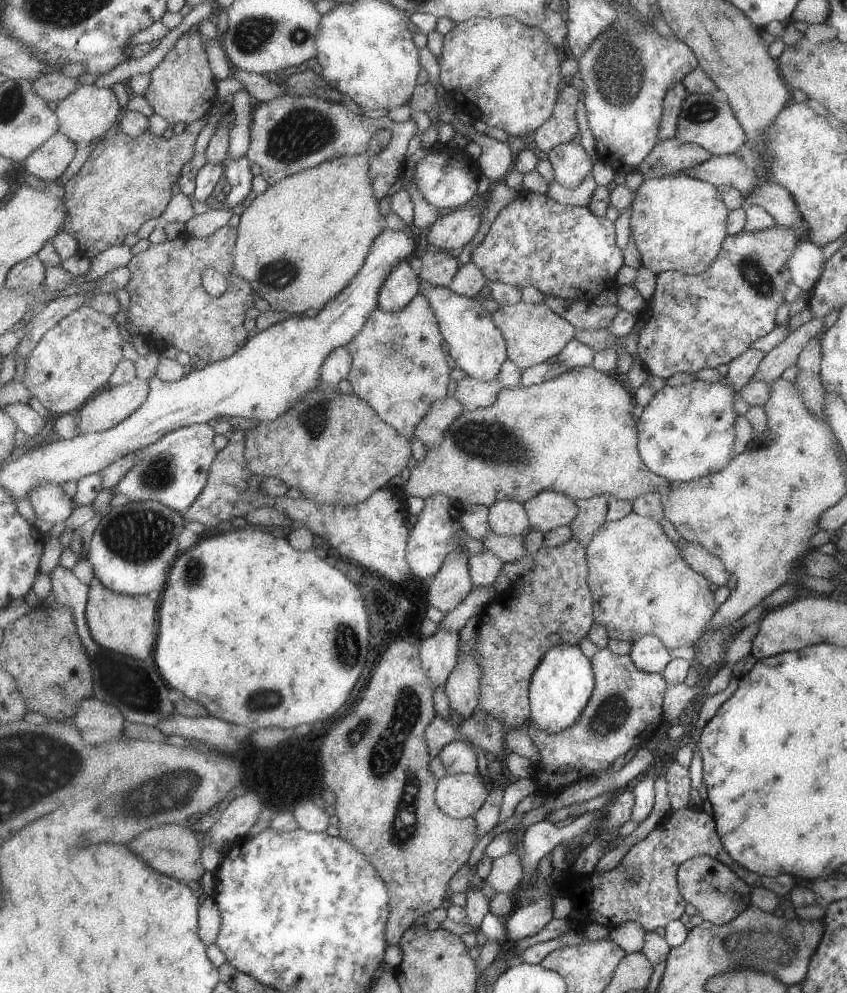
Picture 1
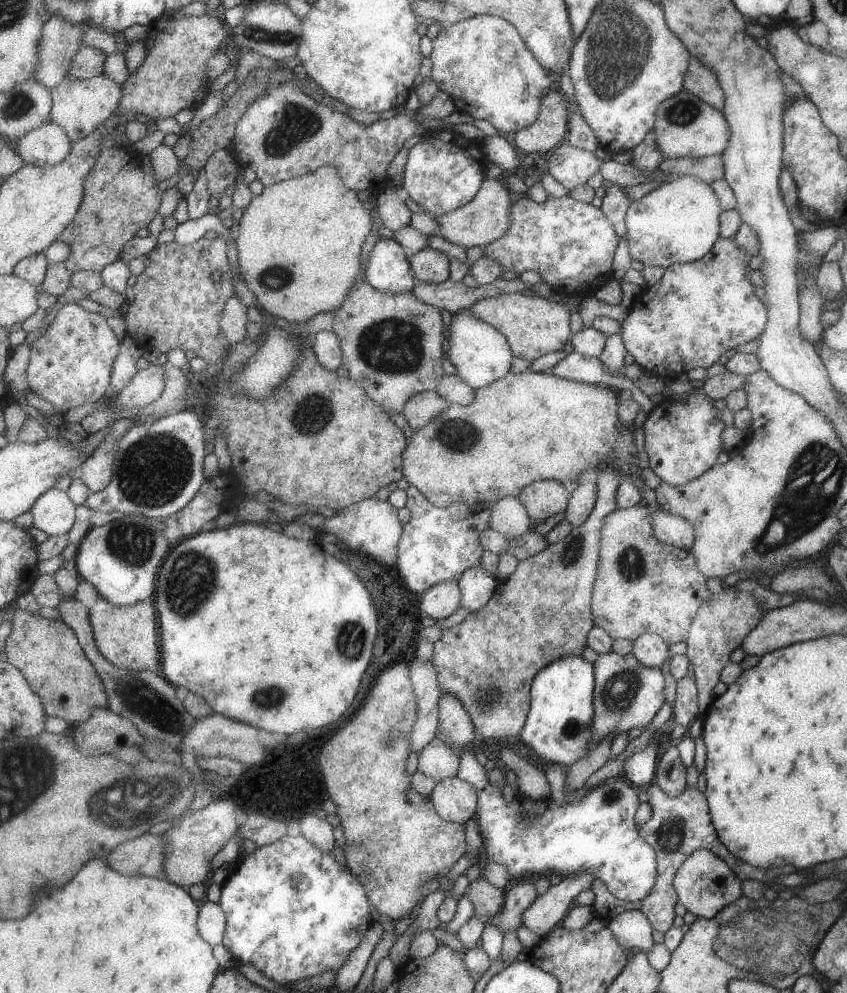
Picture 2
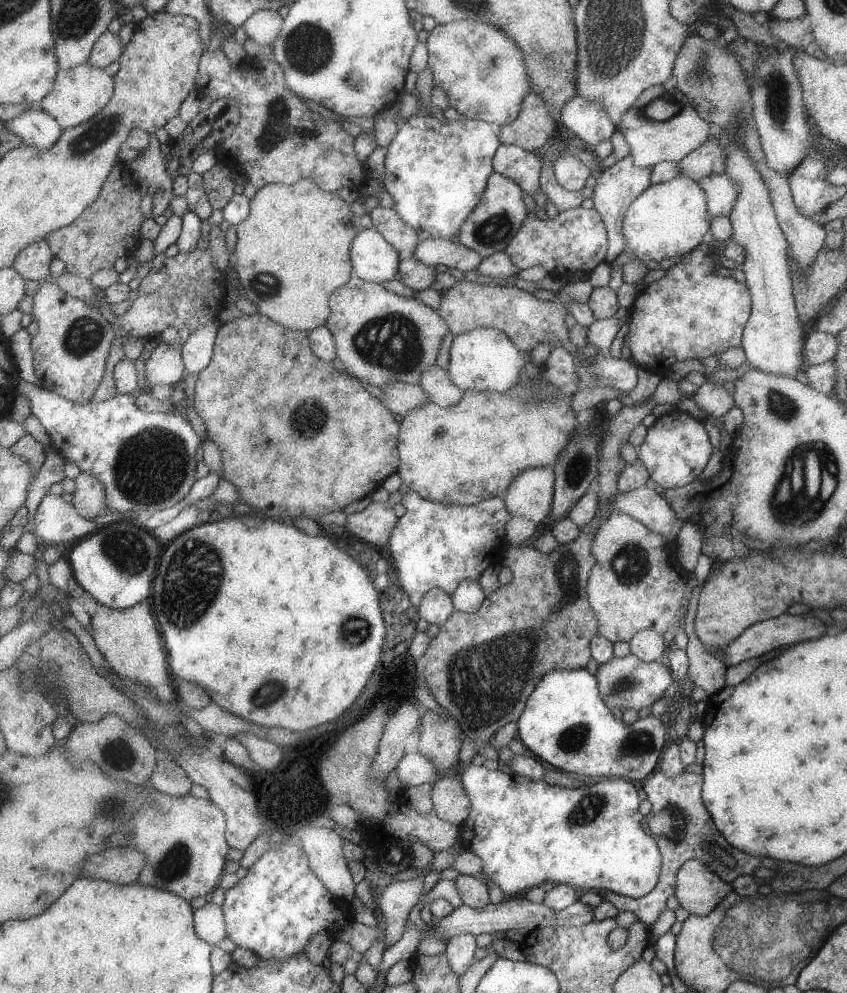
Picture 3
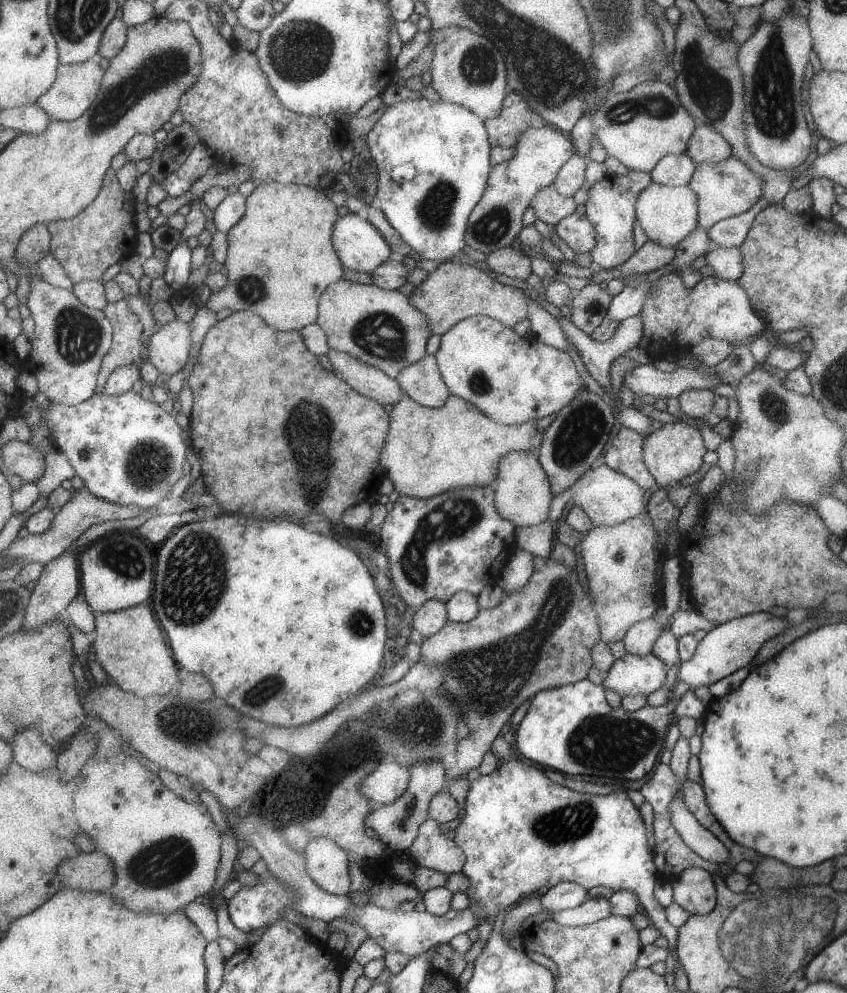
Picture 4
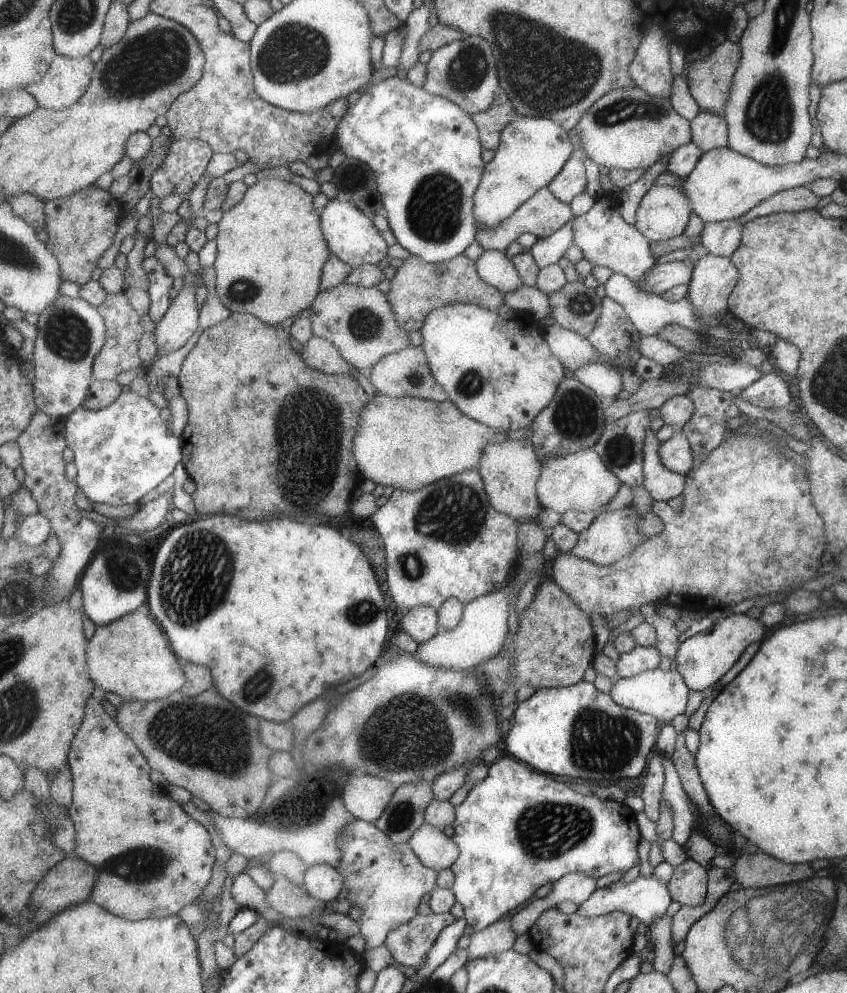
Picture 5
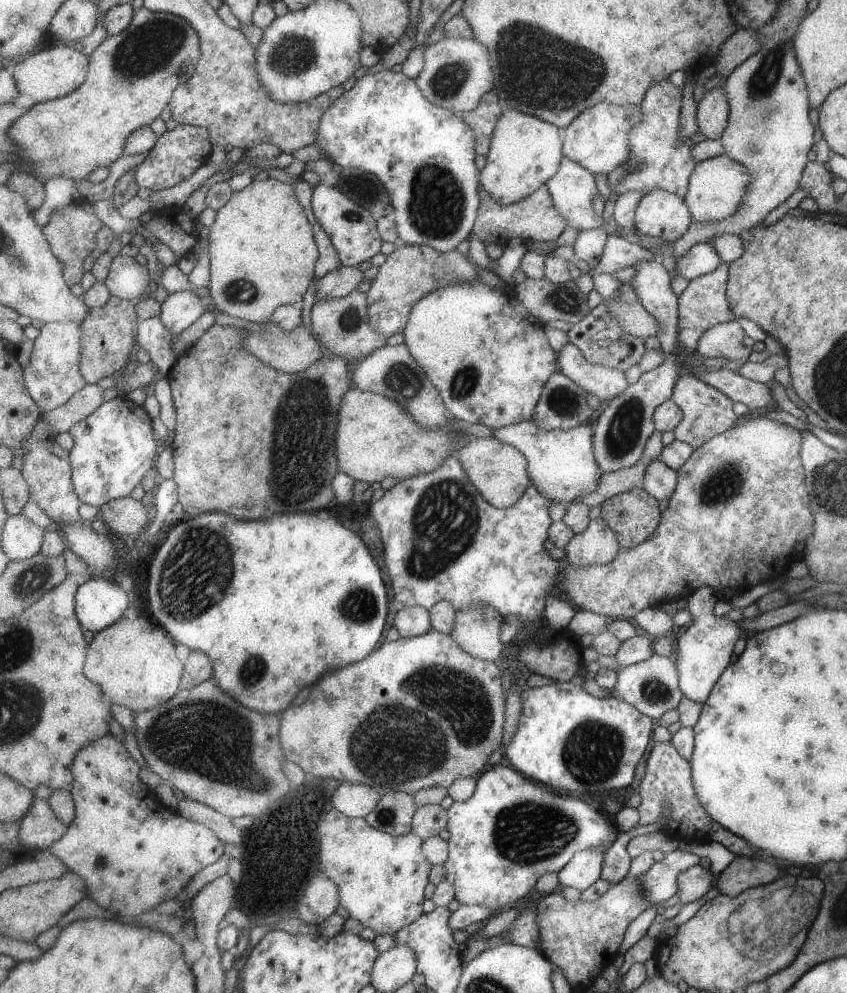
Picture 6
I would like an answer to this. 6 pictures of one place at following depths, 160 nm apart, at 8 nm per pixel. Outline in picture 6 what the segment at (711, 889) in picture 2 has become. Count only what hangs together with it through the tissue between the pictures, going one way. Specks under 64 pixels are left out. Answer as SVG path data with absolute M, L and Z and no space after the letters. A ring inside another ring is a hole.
M701 863L691 865L687 870L682 870L677 878L677 895L681 905L697 900L712 888L713 878L710 869L701 866Z

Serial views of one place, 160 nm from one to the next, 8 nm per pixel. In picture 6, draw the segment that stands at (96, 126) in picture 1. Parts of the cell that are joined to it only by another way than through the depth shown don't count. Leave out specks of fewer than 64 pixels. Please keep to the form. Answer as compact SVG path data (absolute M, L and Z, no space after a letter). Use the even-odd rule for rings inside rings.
M51 44L12 71L22 94L29 94L36 103L42 103L66 97L77 90L90 72L90 58L76 48Z

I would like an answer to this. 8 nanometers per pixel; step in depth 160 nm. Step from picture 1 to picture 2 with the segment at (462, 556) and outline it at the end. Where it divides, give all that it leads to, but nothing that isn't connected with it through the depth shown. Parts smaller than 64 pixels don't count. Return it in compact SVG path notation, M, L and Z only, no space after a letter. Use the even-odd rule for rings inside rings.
M443 581L430 589L427 589L425 593L420 595L419 610L421 615L427 615L433 619L447 618L450 614L455 612L455 609L460 604L460 590L458 584L455 581Z

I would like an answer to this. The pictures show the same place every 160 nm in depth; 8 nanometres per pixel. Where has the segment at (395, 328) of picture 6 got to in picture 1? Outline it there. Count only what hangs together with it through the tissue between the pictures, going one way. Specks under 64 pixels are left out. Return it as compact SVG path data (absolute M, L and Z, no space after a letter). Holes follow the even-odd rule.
M519 301L512 306L499 306L491 313L492 321L506 340L506 359L512 361L521 371L549 361L574 339L576 329L545 304L524 304Z

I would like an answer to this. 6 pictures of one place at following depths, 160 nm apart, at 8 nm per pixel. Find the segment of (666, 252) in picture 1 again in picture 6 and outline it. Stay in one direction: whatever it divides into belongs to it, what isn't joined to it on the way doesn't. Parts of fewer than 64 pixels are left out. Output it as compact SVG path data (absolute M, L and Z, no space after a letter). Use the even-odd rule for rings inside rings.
M647 191L634 210L635 229L641 235L673 243L693 222L688 206L682 198L670 192Z

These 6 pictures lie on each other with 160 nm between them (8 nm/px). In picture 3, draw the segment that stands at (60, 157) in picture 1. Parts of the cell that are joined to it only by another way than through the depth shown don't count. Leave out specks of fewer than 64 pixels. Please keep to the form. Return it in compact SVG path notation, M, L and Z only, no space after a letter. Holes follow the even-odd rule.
M40 106L30 108L25 114L14 118L7 126L23 140L28 147L48 151L58 143L64 128L59 121Z

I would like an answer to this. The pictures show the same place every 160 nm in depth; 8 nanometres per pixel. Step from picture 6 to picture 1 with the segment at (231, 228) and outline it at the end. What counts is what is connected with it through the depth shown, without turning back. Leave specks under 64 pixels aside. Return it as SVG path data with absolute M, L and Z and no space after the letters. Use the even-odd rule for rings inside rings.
M379 130L371 142L369 142L369 150L360 155L347 155L345 157L335 158L331 161L326 161L321 165L303 170L302 172L293 174L284 180L281 180L278 184L271 185L270 188L263 192L259 196L253 196L252 199L246 204L246 209L240 216L240 225L238 226L238 242L233 250L234 259L234 274L243 278L251 284L262 299L267 301L271 310L277 312L287 312L290 315L306 316L313 313L319 313L324 307L326 307L333 299L339 297L343 290L347 289L347 286L354 281L354 279L360 274L363 264L366 262L369 250L373 244L373 240L382 234L383 230L388 227L386 218L381 216L381 210L379 210L379 200L374 194L374 184L370 177L370 164L372 157L376 156L379 152L386 148L392 137L390 130Z

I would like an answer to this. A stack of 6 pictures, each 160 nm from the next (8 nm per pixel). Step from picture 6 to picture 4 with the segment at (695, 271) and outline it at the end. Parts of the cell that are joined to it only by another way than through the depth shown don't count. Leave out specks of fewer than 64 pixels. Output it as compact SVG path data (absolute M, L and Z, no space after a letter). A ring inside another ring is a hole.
M639 282L631 286L624 286L612 299L610 310L605 318L620 323L622 319L637 315L641 310L644 296L650 291L654 282Z

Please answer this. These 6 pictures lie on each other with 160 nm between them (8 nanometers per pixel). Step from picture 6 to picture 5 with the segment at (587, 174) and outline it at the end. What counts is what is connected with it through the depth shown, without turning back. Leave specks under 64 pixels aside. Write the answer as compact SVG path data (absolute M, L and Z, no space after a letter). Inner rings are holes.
M571 154L559 174L546 187L555 198L569 204L573 196L581 193L585 188L585 167L580 156Z

